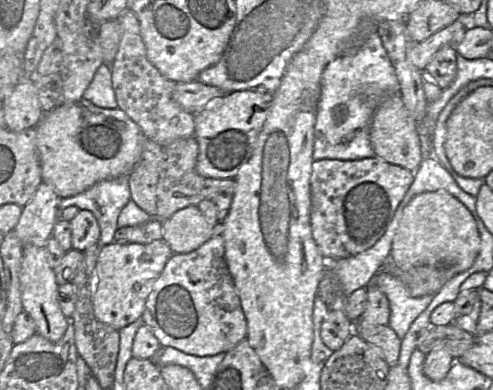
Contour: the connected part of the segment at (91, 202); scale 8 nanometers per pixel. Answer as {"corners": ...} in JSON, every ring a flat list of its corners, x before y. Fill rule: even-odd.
{"corners":[[120,176,97,182,75,196,61,198,59,212,68,206,90,211,100,228,98,245,103,246,114,242,118,216,130,199,128,176]]}

